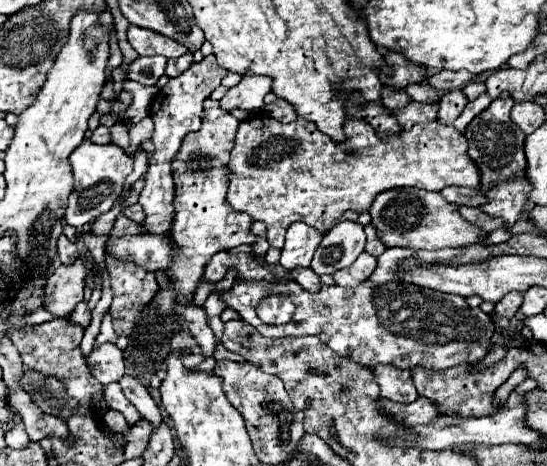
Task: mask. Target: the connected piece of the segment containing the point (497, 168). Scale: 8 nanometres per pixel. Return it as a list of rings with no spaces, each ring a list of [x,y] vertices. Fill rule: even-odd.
[[[503,93],[483,113],[479,113],[465,129],[465,137],[469,141],[469,157],[479,165],[483,193],[489,199],[489,203],[483,205],[481,209],[491,217],[501,217],[507,223],[507,227],[513,227],[531,191],[531,183],[525,179],[525,165],[527,165],[523,151],[525,133],[509,117],[513,105],[515,101],[507,93]]]

